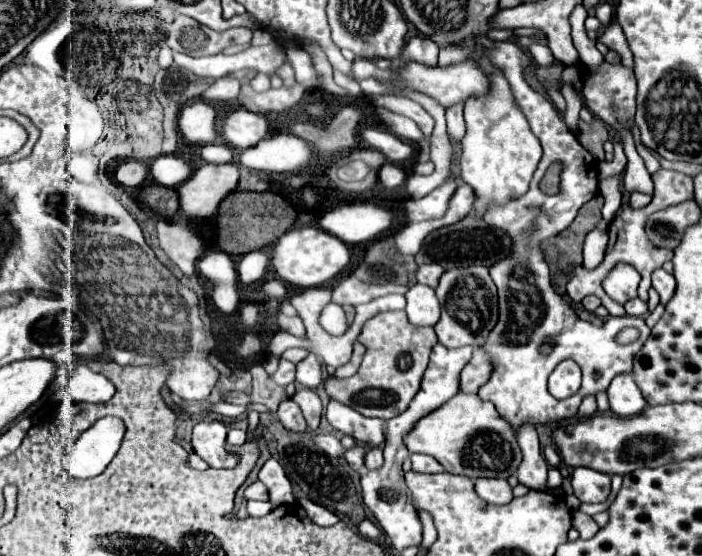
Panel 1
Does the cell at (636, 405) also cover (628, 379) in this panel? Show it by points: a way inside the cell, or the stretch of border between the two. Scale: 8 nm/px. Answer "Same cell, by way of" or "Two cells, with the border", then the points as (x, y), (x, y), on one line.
Same cell, by way of (631, 392)

